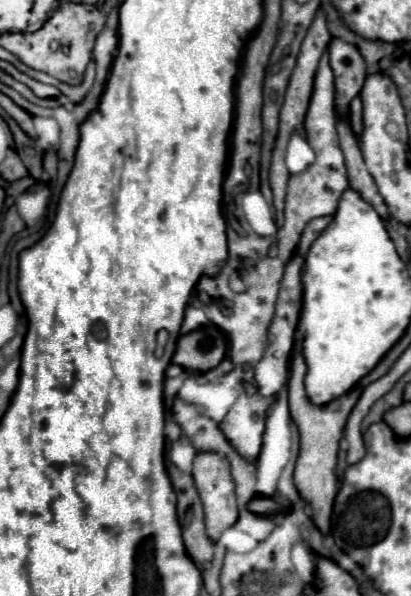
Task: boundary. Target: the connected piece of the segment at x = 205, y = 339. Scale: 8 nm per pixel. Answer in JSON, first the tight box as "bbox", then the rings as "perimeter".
{"bbox":[171,326,227,372],"perimeter":[[[207,326],[181,336],[177,342],[177,352],[171,362],[181,368],[207,372],[213,366],[217,366],[225,354],[227,354],[225,334],[221,334],[219,328],[215,326]]]}

